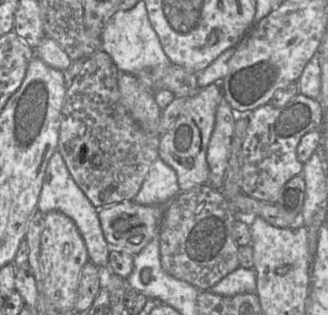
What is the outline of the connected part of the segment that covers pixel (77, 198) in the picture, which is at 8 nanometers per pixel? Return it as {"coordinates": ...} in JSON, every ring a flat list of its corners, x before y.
{"coordinates":[[56,150,51,156,45,171,44,182,39,196,37,210,41,213,58,211,73,220,87,248,89,261,102,270,107,270,109,253,112,247,105,240,96,209,73,180,61,154]]}

